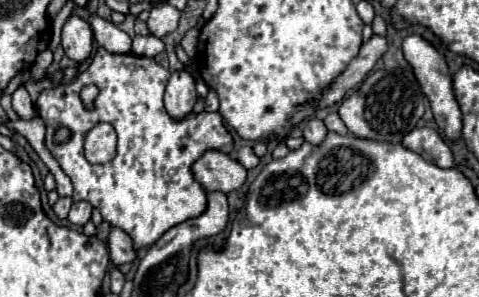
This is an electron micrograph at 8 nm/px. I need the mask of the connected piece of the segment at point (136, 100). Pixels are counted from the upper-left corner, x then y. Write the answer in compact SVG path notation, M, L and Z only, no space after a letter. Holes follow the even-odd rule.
M100 47L96 51L96 55L92 57L88 69L78 79L74 79L68 85L58 85L58 87L52 87L48 91L42 91L38 101L36 101L38 115L46 123L46 147L56 157L62 171L72 179L72 185L74 185L72 199L74 201L84 199L84 201L92 203L94 207L98 207L102 217L110 225L120 227L122 231L126 231L130 235L134 251L140 251L140 249L154 245L174 225L188 221L188 219L194 219L206 211L208 193L194 179L192 165L210 149L220 151L220 153L232 153L232 149L234 149L232 135L226 129L222 115L218 111L216 113L190 111L182 119L174 119L166 111L162 97L164 97L164 89L166 89L168 79L170 79L170 71L160 67L152 57L138 57L134 53L116 55L116 53L108 53ZM86 85L96 85L100 89L98 97L94 99L94 109L86 109L82 103L80 91ZM98 123L110 123L116 129L118 153L112 161L108 161L104 165L90 165L88 161L84 161L84 137L86 137L88 129L92 129ZM60 127L70 129L70 141L54 143L54 133Z

